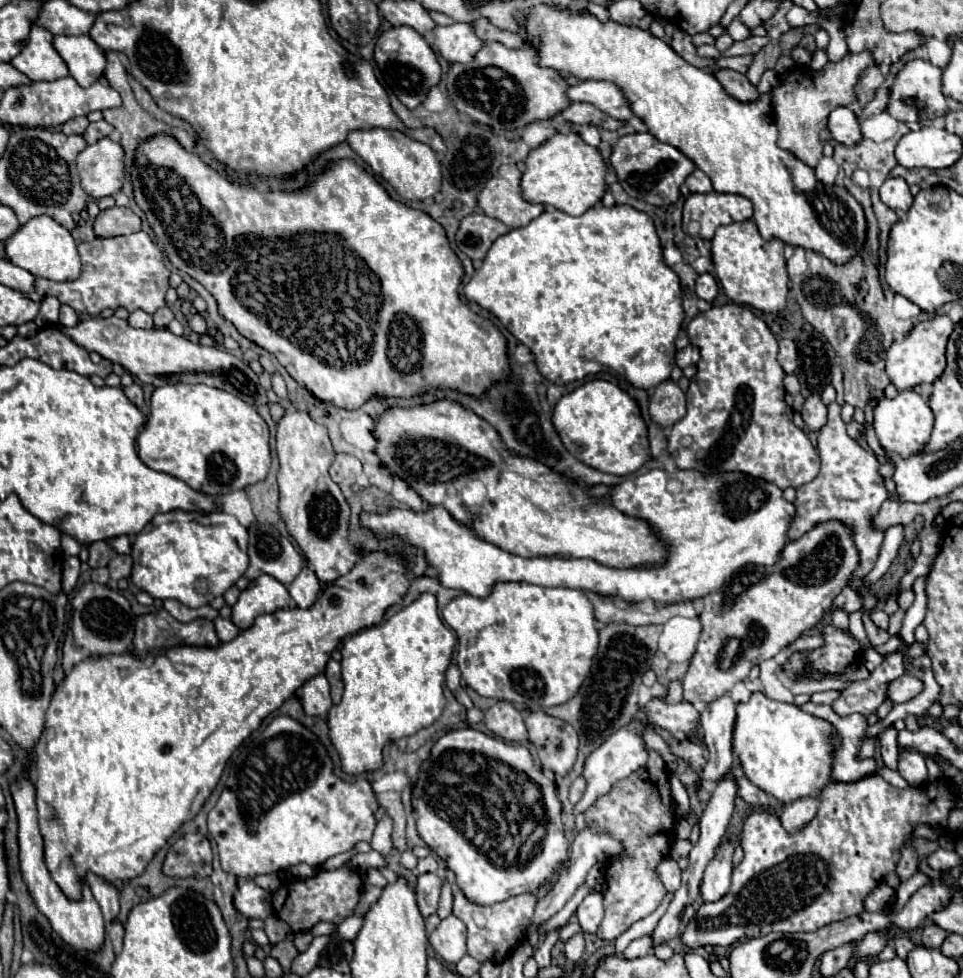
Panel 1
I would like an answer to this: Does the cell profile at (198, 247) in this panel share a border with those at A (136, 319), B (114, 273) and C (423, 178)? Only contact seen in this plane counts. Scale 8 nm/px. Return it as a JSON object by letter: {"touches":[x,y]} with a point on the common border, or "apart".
{"A":"apart","B":{"touches":[161,249]},"C":{"touches":[370,170]}}

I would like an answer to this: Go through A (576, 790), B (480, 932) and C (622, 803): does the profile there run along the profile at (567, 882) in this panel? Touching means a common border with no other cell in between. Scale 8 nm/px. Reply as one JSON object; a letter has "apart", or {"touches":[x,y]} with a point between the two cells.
{"A":"apart","B":{"touches":[534,910]},"C":{"touches":[612,838]}}

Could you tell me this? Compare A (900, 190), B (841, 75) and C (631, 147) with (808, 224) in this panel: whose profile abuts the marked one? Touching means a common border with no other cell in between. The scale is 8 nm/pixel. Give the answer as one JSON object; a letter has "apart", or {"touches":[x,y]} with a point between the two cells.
{"A":"apart","B":{"touches":[777,137]},"C":{"touches":[673,146]}}

